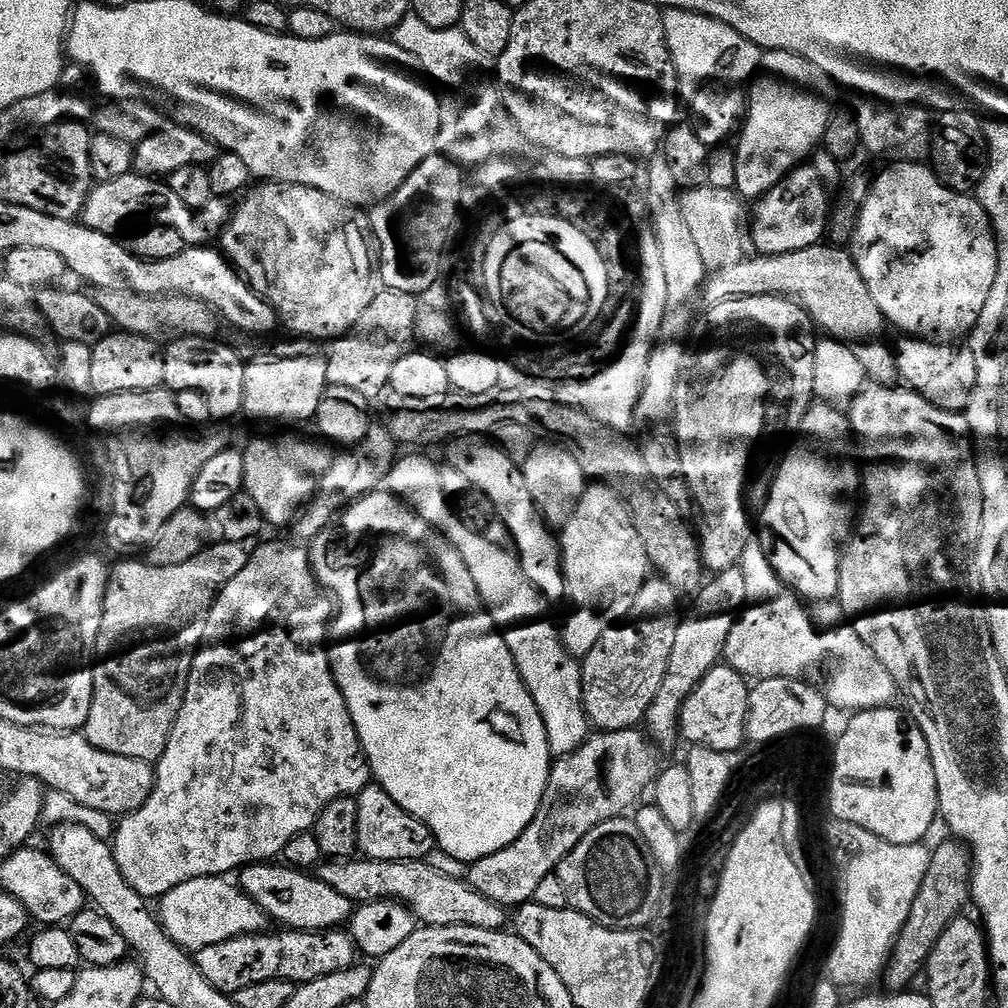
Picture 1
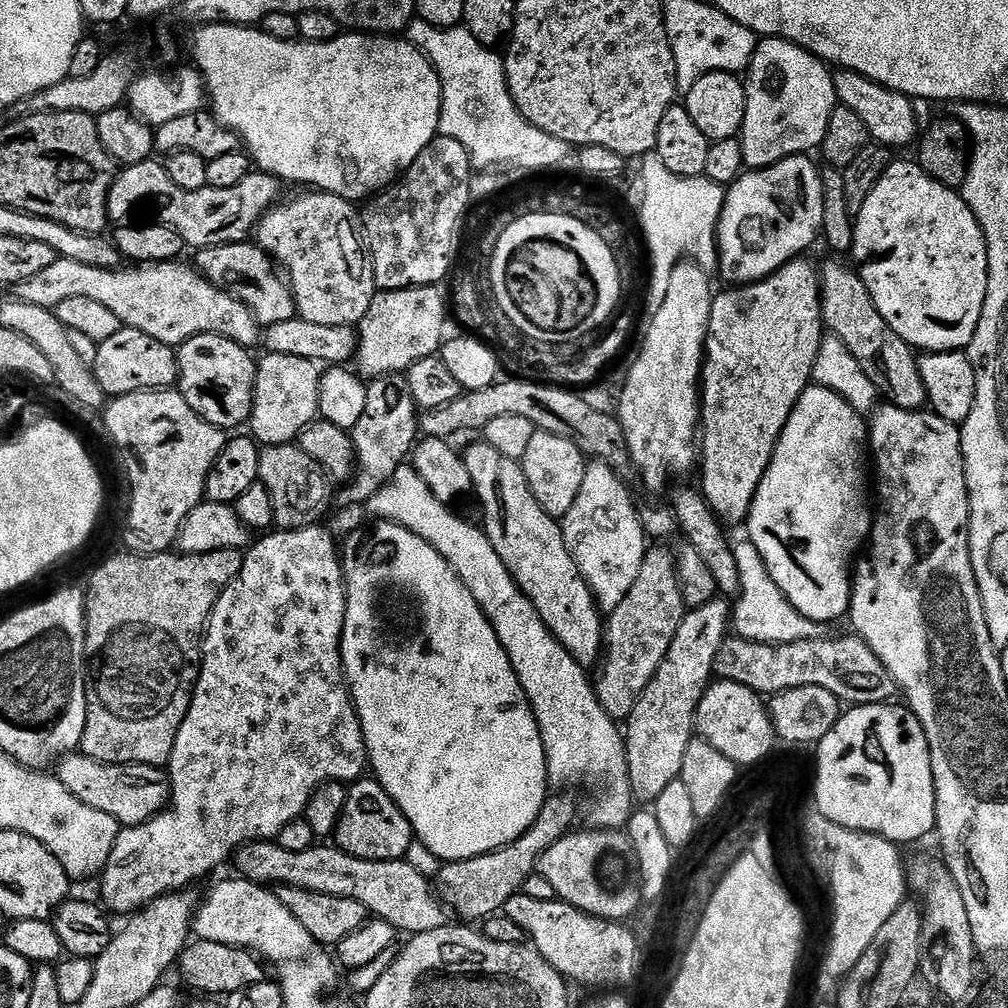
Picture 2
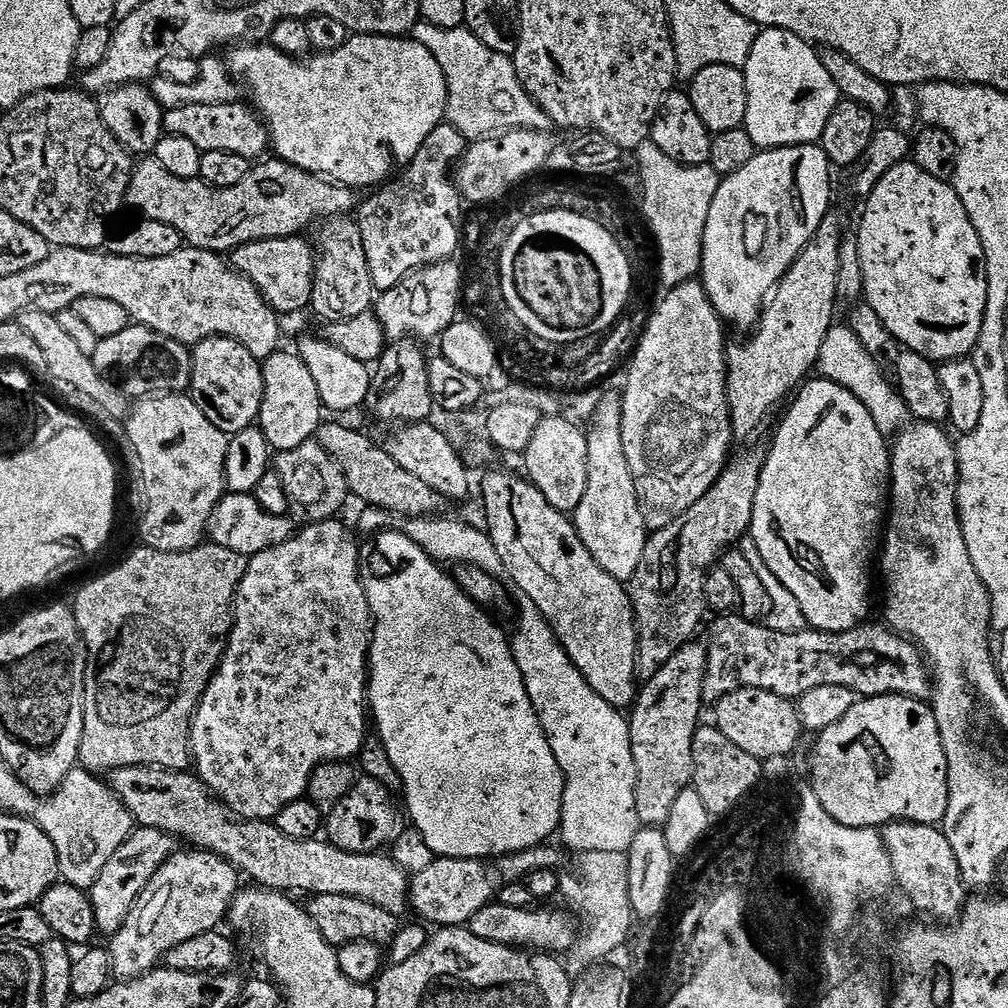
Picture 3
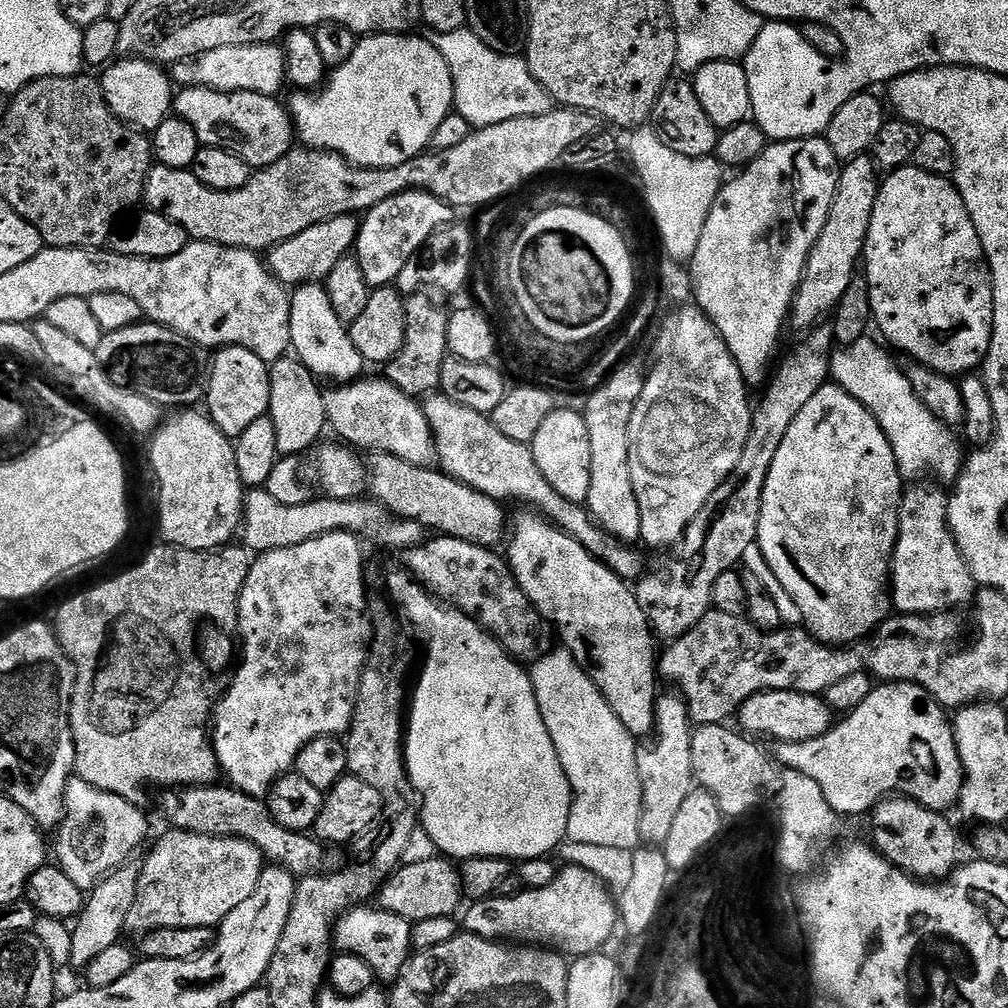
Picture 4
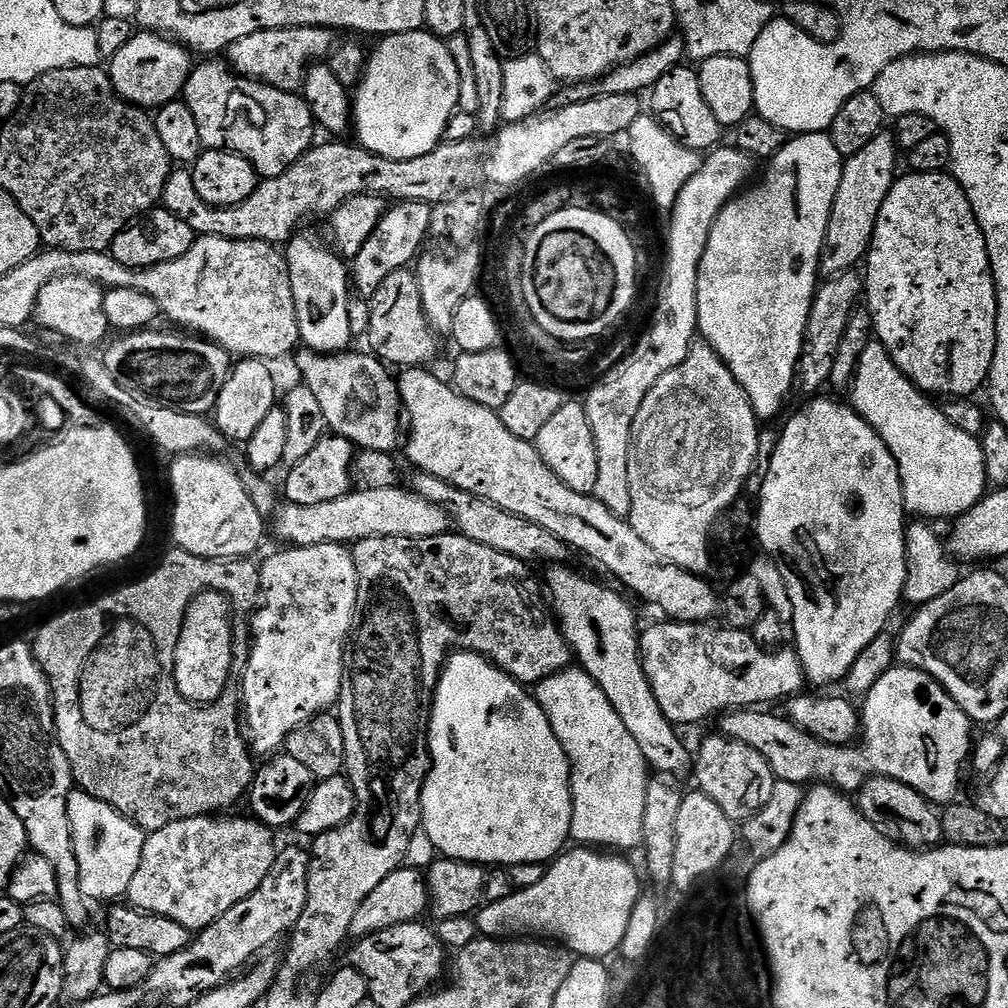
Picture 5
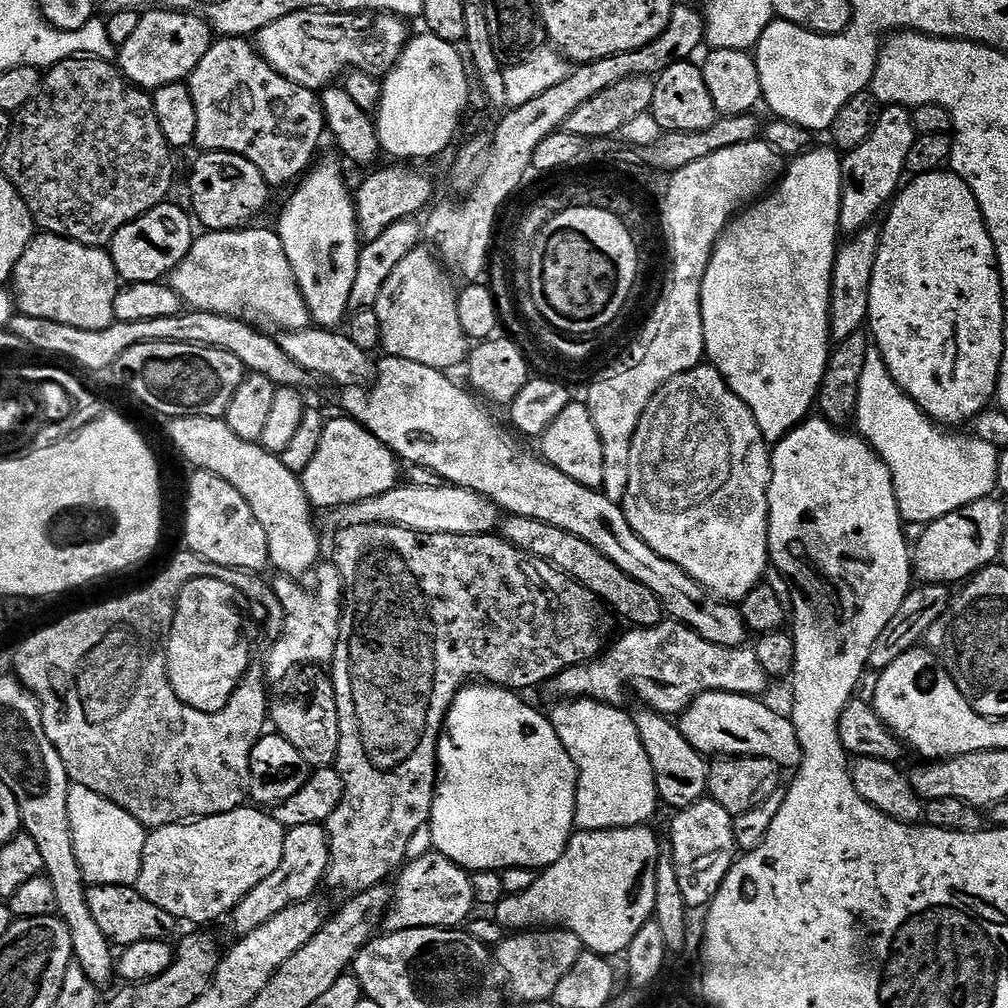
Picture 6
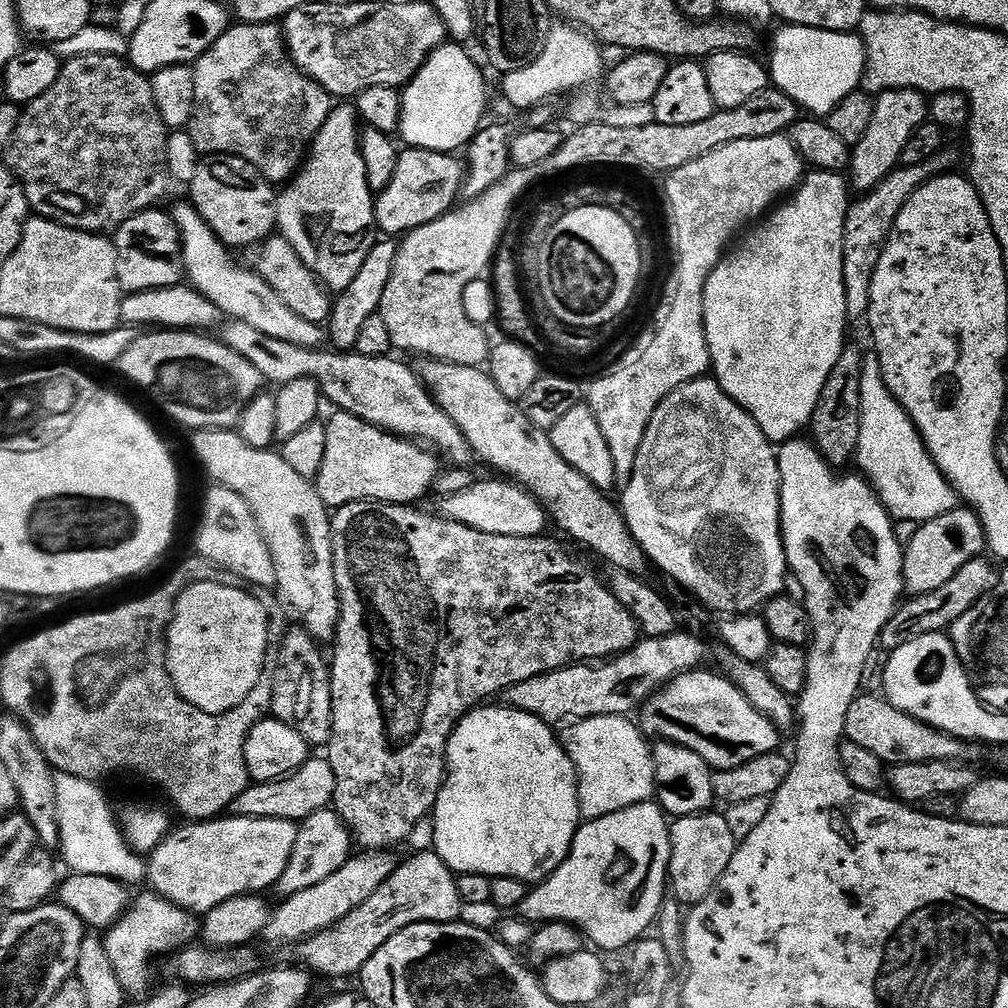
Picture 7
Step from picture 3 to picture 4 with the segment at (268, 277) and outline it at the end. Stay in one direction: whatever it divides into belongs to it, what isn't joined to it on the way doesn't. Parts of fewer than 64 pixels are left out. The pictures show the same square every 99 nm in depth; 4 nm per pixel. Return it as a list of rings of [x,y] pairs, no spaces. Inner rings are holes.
[[[355,215],[330,218],[318,226],[310,226],[310,230],[302,230],[302,234],[290,238],[286,242],[275,244],[272,248],[267,249],[267,266],[272,271],[273,276],[285,286],[301,286],[313,282],[327,281],[328,275],[334,270],[334,266],[338,266],[338,262],[345,259],[355,249],[359,233],[360,220]]]

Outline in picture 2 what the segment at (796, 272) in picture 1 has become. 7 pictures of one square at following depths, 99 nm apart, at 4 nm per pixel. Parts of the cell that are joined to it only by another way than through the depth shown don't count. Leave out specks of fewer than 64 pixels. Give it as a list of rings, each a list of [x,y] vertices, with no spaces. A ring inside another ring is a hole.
[[[823,265],[820,273],[820,305],[827,331],[842,341],[854,358],[858,358],[858,366],[866,370],[866,378],[870,378],[870,382],[879,385],[882,381],[883,399],[885,396],[888,399],[885,401],[891,407],[919,412],[928,404],[917,353],[901,336],[894,334],[886,318],[878,314],[878,306],[874,306],[874,298],[870,298],[870,290],[866,290],[855,267]]]

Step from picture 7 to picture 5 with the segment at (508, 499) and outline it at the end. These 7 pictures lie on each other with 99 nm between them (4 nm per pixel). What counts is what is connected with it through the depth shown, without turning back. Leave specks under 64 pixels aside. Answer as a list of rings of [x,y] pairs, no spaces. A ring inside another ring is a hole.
[[[361,487],[360,492],[356,491],[349,491],[347,496],[334,498],[334,502],[322,502],[319,506],[285,503],[274,516],[277,534],[285,540],[285,545],[305,548],[319,544],[348,546],[358,540],[379,536],[430,538],[449,531],[450,517],[445,508],[426,502],[407,487]]]

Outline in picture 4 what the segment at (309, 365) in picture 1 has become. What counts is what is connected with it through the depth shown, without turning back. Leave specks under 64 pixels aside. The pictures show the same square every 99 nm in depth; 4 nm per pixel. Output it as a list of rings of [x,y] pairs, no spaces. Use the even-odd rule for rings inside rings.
[[[285,358],[277,360],[270,368],[270,406],[268,417],[274,422],[274,434],[278,437],[281,457],[296,458],[299,452],[315,449],[320,435],[329,427],[324,392],[301,360]],[[317,384],[317,385],[316,385]],[[317,439],[317,440],[316,440]]]

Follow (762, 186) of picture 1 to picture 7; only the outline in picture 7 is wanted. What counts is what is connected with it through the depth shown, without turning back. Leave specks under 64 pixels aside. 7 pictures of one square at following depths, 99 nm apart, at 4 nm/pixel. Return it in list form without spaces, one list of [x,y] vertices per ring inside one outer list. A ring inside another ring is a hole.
[[[784,24],[772,40],[772,61],[766,64],[775,88],[816,118],[827,118],[846,94],[857,91],[864,82],[863,67],[857,61],[844,60],[842,49],[832,48],[833,36],[830,30]]]

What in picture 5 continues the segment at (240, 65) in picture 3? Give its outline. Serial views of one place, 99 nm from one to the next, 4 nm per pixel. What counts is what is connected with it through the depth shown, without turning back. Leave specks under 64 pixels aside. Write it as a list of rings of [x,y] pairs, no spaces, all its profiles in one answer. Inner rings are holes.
[[[427,30],[383,37],[366,60],[364,79],[354,92],[354,136],[359,147],[382,158],[409,160],[430,154],[444,140],[450,118],[461,107],[460,68],[441,37]]]

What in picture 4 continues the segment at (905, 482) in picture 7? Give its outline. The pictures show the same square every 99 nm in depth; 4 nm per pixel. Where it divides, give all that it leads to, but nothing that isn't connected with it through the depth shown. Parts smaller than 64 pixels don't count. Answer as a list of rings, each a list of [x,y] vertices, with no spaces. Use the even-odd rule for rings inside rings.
[[[867,335],[858,342],[837,347],[832,354],[831,379],[846,390],[846,394],[858,398],[870,414],[874,414],[894,450],[894,458],[905,481],[919,481],[927,477],[924,476],[927,472],[945,476],[948,482],[955,481],[962,464],[961,441],[957,433],[922,406],[918,394],[914,394],[914,386],[910,386],[907,371],[896,365],[897,357],[879,339],[872,339],[871,335]]]

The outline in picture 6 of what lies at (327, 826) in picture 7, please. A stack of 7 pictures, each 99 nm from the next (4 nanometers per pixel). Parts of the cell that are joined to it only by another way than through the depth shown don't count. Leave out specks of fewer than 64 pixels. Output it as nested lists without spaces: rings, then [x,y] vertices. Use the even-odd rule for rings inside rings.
[[[319,824],[310,826],[294,826],[287,829],[284,834],[284,845],[282,846],[282,866],[266,878],[266,882],[258,882],[250,894],[230,913],[232,928],[237,937],[250,934],[258,930],[274,914],[282,914],[290,906],[294,906],[303,900],[311,900],[317,895],[316,887],[325,883],[328,875],[328,834]]]

